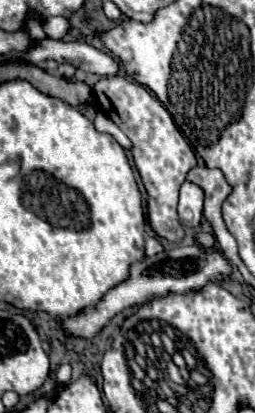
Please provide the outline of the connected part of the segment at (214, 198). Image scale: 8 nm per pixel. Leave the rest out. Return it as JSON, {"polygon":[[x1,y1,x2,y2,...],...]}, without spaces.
{"polygon":[[198,165,198,167,190,169,188,181,196,183,198,187,204,189,204,193,206,193,204,215,212,223,214,229,222,229,222,203,232,193,232,187,226,181,224,173,220,169,210,169,210,167]]}

